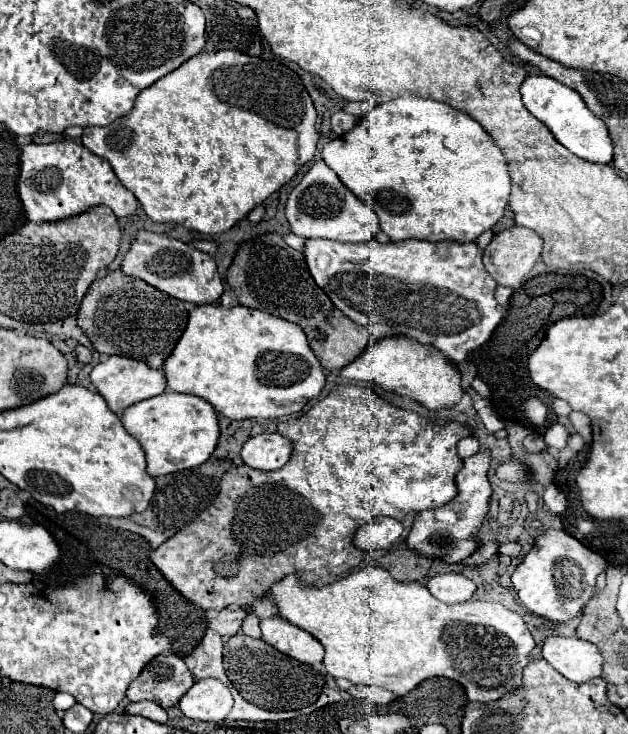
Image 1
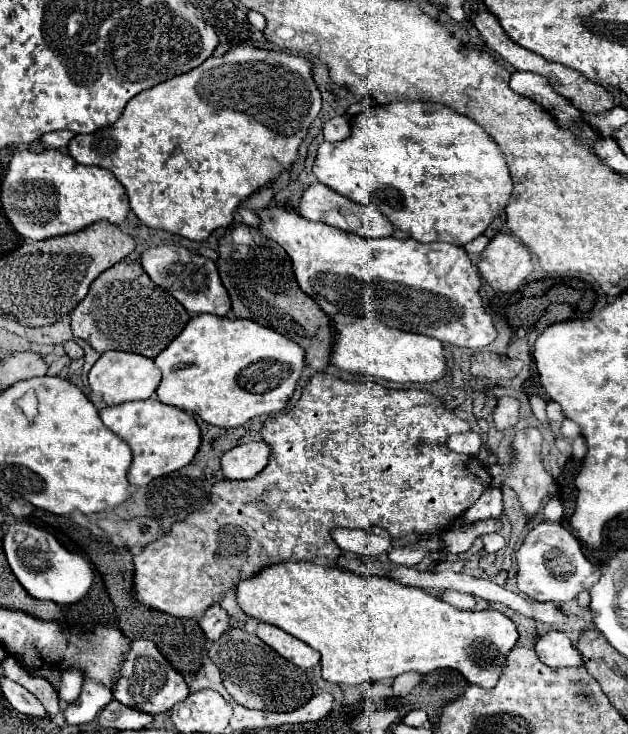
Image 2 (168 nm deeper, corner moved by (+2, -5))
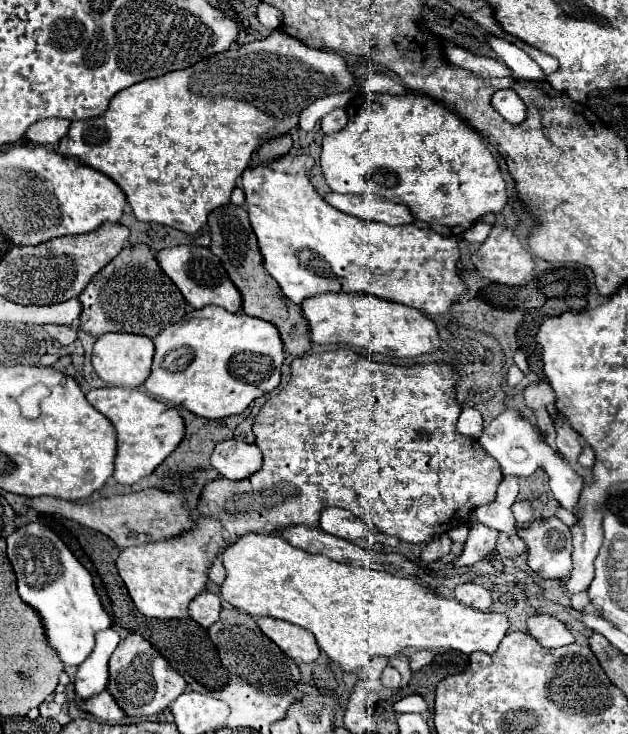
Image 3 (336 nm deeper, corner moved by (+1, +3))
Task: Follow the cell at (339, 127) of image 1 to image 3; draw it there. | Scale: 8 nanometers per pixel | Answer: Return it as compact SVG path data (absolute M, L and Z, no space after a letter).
M338 107L338 109L330 111L328 115L324 115L324 119L322 119L322 131L324 133L336 133L336 131L344 129L346 123L348 123L348 115L346 115L344 109Z

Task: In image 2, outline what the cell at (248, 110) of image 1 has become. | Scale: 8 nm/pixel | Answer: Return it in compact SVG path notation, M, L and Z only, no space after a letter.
M233 47L227 53L223 53L221 57L213 55L199 67L139 93L139 97L133 97L127 103L125 111L121 113L121 117L115 125L111 125L107 129L99 129L91 135L75 135L69 143L69 153L75 161L79 161L83 165L97 165L97 167L105 167L105 169L113 171L117 181L125 187L131 209L135 211L135 215L139 217L139 221L143 225L153 227L153 229L165 229L165 231L177 233L181 237L187 237L191 241L205 241L215 229L227 227L233 221L233 213L237 211L237 207L243 199L273 185L285 169L293 167L293 163L297 161L297 155L299 155L299 145L303 143L303 139L319 111L321 111L321 95L315 87L315 81L311 79L309 61L305 61L303 57L281 53L281 51L263 51L263 49L255 49L255 47Z

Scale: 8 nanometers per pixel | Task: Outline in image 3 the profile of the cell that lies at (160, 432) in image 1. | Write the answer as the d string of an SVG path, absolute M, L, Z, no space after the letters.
M104 387L104 389L90 389L86 399L92 407L96 407L116 429L116 459L114 459L114 473L112 477L120 485L134 485L142 477L150 475L182 441L184 437L184 421L174 407L148 397L138 389L124 389L124 387Z

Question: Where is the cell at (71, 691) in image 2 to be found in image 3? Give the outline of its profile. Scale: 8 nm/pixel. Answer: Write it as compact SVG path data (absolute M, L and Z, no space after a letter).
M42 523L18 527L8 539L6 555L18 581L18 593L24 603L36 609L48 645L58 653L64 665L80 665L94 649L94 635L112 625L94 591L92 575L62 543L62 539Z

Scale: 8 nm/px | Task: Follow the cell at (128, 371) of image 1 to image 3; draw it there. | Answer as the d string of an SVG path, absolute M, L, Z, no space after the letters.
M104 333L94 343L92 365L102 381L110 387L140 387L148 377L154 357L154 343L150 337L134 333Z

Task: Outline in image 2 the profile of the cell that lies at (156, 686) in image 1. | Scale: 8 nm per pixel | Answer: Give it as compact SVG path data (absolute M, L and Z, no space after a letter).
M145 639L133 641L131 653L127 655L121 675L113 687L113 697L127 707L157 715L157 713L165 713L173 709L173 705L183 701L187 695L189 695L189 687L183 675L171 667L171 663L159 653L159 649Z

